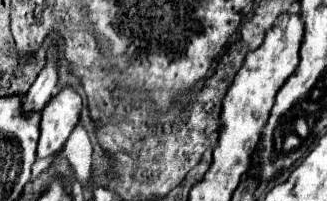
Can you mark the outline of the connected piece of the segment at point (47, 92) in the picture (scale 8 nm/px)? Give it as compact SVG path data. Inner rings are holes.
M51 49L47 65L43 67L37 81L31 85L27 97L23 99L23 115L43 111L43 107L55 95L55 87L57 87L57 51Z

